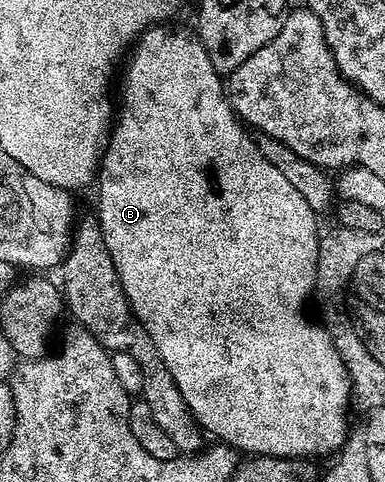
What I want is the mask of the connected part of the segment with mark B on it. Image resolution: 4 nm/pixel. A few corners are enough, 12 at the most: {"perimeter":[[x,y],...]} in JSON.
{"perimeter":[[193,31],[136,39],[95,211],[190,412],[335,455],[318,214]]}

